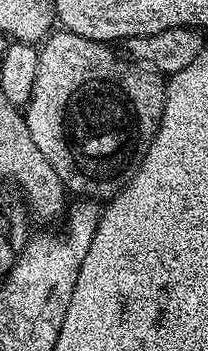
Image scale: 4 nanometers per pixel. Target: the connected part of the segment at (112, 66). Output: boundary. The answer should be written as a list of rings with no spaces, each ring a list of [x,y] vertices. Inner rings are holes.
[[[61,29],[47,35],[41,46],[37,48],[38,64],[36,65],[35,84],[32,87],[31,97],[24,106],[28,133],[32,133],[32,141],[36,141],[36,149],[40,149],[40,153],[44,153],[44,157],[48,157],[48,165],[52,165],[52,169],[56,169],[56,173],[60,177],[60,181],[66,186],[67,192],[74,197],[95,201],[109,201],[115,195],[121,193],[128,185],[128,181],[138,172],[138,167],[144,161],[144,157],[148,153],[150,143],[154,139],[154,134],[160,125],[162,114],[164,113],[166,83],[163,76],[145,65],[139,65],[129,58],[123,57],[121,54],[118,56],[113,51],[114,49],[111,44],[97,43],[88,37],[80,37],[76,33]]]

